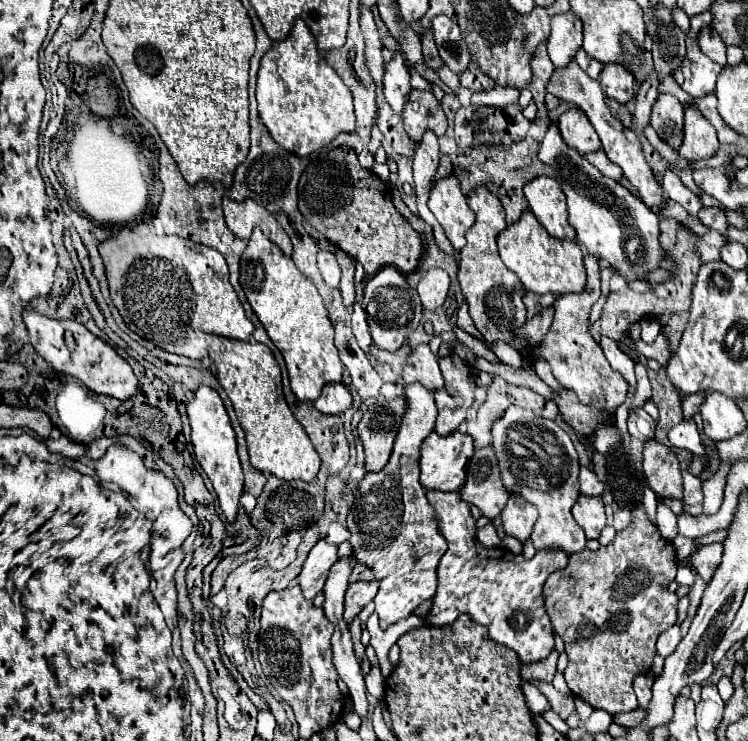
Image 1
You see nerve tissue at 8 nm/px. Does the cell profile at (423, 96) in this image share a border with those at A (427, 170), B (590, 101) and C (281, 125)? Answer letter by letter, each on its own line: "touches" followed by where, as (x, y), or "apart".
A: touches (425, 132)
B: apart
C: apart

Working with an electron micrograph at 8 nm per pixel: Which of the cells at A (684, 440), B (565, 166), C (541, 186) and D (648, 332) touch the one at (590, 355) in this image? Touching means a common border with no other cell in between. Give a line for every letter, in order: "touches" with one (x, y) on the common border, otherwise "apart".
A: apart
B: touches (594, 256)
C: apart
D: apart

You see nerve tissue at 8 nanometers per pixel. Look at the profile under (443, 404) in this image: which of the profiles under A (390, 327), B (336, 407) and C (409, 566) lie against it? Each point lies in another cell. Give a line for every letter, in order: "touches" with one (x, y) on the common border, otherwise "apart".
A: apart
B: apart
C: touches (436, 410)

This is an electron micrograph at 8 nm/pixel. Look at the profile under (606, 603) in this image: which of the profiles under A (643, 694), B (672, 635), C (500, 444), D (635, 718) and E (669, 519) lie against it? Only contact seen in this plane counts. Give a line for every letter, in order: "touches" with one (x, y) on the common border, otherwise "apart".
A: touches (634, 687)
B: touches (661, 633)
C: touches (578, 551)
D: touches (625, 712)
E: touches (661, 534)

